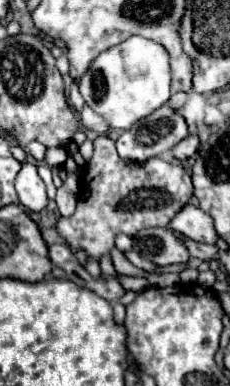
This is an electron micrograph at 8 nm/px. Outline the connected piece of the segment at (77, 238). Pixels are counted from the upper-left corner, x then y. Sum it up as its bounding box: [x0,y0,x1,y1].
[57,136,193,266]

